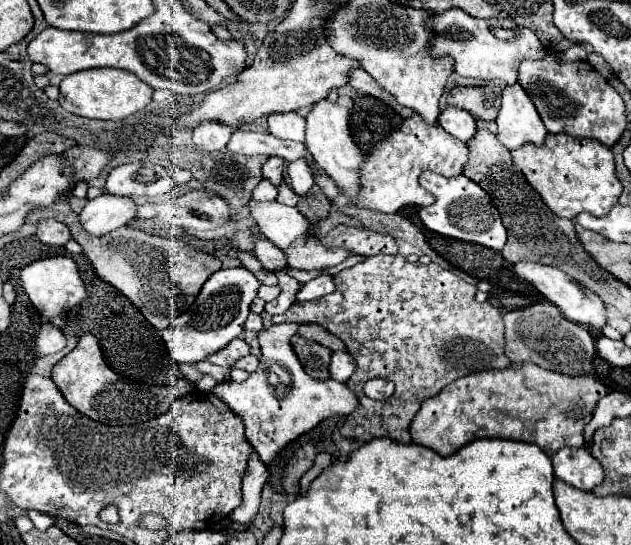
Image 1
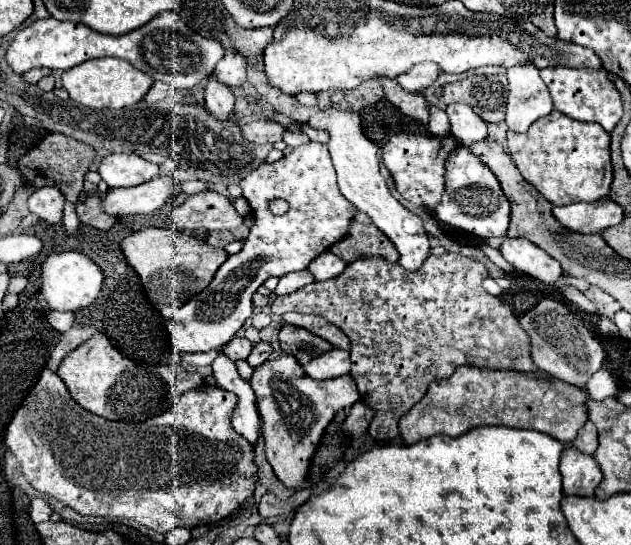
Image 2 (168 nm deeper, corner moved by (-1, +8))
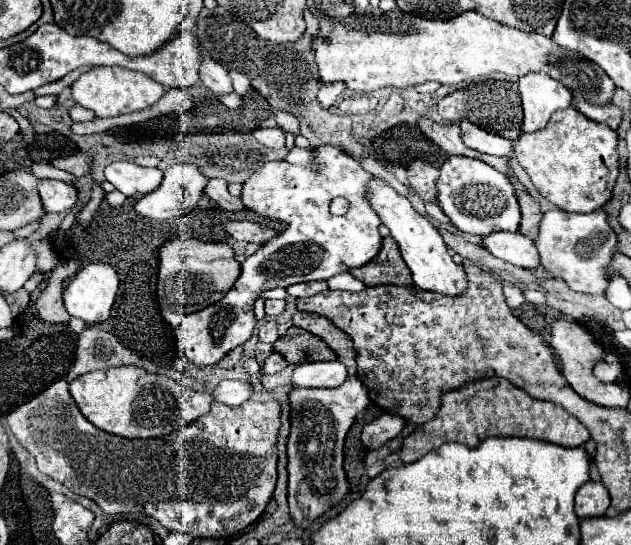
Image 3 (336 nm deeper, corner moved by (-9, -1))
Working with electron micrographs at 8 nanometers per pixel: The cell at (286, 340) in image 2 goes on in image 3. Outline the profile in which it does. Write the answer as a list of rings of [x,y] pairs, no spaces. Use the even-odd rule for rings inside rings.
[[[291,326],[283,338],[273,344],[273,350],[283,354],[287,362],[317,362],[317,360],[335,360],[335,352],[315,334]]]

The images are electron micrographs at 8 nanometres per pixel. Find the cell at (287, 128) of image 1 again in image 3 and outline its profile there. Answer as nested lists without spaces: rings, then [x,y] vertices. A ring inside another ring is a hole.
[[[333,84],[331,88],[329,86],[323,86],[321,90],[319,90],[319,94],[317,94],[317,100],[319,100],[319,104],[321,104],[321,108],[331,108],[333,104],[335,104],[335,100],[339,98],[339,94],[343,94],[343,86],[341,84]]]

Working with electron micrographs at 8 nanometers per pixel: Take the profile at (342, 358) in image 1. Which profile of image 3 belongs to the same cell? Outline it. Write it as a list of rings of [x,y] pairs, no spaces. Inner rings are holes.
[[[305,362],[295,366],[291,382],[303,388],[337,388],[347,380],[349,372],[339,362]]]

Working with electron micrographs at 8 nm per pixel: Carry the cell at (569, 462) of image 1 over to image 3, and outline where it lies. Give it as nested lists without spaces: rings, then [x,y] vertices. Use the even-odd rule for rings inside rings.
[[[587,480],[575,496],[575,514],[579,518],[591,518],[591,516],[603,516],[609,508],[609,492],[603,486],[603,482]]]

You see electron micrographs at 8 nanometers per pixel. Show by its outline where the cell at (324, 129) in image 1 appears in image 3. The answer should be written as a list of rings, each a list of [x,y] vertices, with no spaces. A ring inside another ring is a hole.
[[[371,176],[371,180],[365,186],[367,186],[367,202],[373,206],[373,210],[381,218],[381,222],[389,228],[393,240],[399,244],[401,256],[411,270],[413,284],[421,290],[433,290],[439,294],[451,294],[451,296],[461,294],[467,288],[465,272],[459,264],[455,264],[451,260],[437,228],[427,218],[417,214],[413,210],[413,206],[409,204],[409,200],[405,196],[401,196],[397,190],[393,190],[383,178]]]

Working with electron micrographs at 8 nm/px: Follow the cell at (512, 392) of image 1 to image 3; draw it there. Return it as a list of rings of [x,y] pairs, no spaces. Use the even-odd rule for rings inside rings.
[[[485,378],[467,382],[465,386],[441,396],[441,406],[435,418],[425,422],[423,426],[417,426],[405,438],[401,448],[401,460],[407,464],[415,462],[431,450],[437,450],[445,442],[459,442],[469,448],[475,448],[489,436],[539,438],[565,448],[579,448],[591,438],[589,430],[577,418],[567,414],[565,408],[545,400],[537,400],[525,390],[507,382],[505,378]]]

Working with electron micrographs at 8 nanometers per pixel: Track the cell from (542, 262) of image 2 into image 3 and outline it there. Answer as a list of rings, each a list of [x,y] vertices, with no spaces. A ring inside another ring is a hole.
[[[493,232],[483,238],[483,246],[503,262],[511,262],[527,270],[537,270],[541,266],[533,240],[519,232]]]

